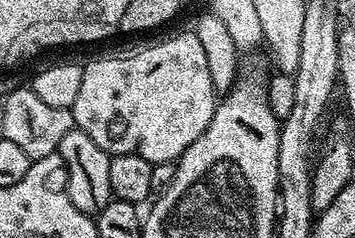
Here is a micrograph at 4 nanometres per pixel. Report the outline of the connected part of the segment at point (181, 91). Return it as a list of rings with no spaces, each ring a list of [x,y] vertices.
[[[189,30],[178,36],[169,36],[150,48],[141,48],[130,56],[105,56],[102,60],[86,63],[83,82],[79,85],[79,94],[72,107],[74,125],[83,133],[85,140],[95,142],[95,146],[109,156],[134,152],[154,165],[180,160],[187,146],[191,146],[191,142],[207,130],[219,103],[218,93],[213,93],[215,85],[211,70],[207,70],[204,52],[205,41],[197,36],[196,31]]]

